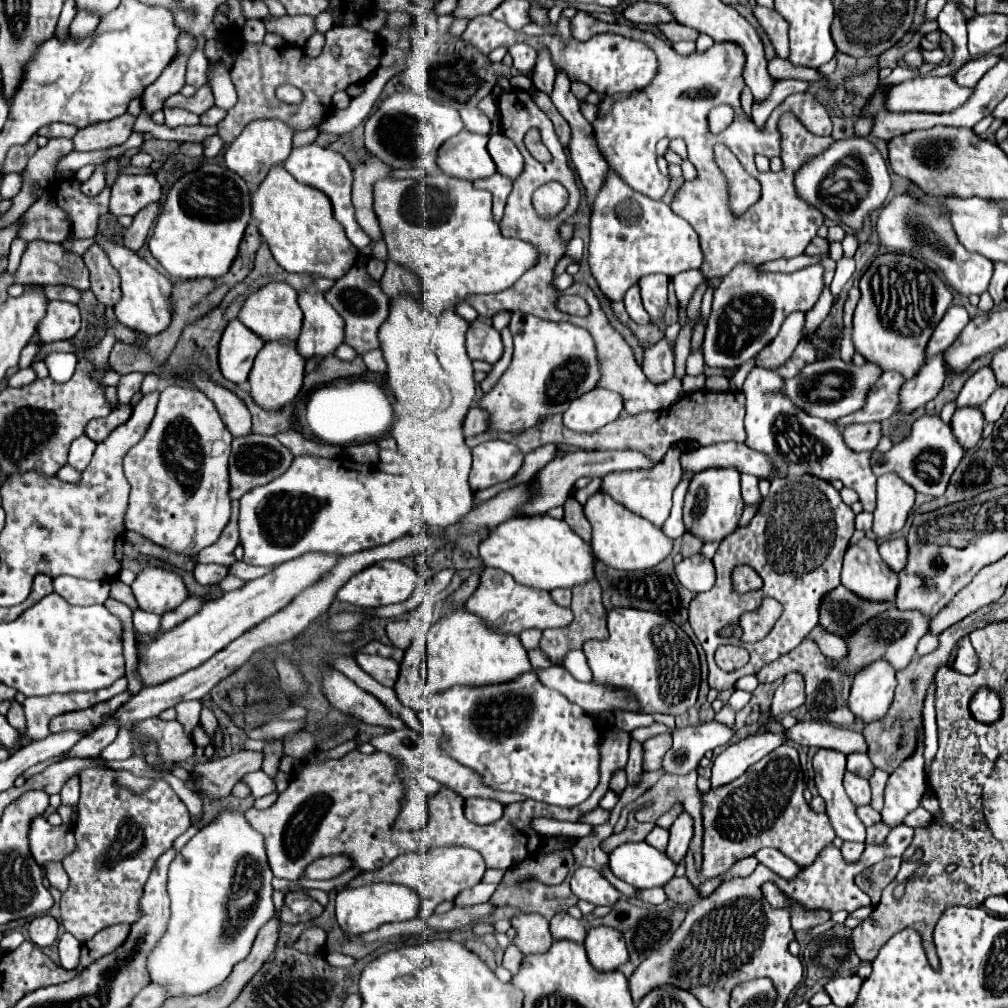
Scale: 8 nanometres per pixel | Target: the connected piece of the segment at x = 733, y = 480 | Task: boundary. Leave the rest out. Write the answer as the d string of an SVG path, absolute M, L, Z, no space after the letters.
M708 468L690 478L684 502L686 532L704 538L706 542L724 540L738 528L744 500L740 496L740 472L734 468Z

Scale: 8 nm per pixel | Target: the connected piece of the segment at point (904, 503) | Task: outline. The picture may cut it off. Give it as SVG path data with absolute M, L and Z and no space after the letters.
M894 472L878 478L878 506L874 510L874 534L900 532L914 506L916 492Z

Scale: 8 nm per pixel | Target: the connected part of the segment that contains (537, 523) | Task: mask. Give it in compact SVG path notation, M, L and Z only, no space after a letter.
M548 514L510 518L492 528L488 536L480 540L478 548L486 566L500 568L518 582L540 590L552 592L554 588L572 588L594 578L594 554L590 544L574 534L564 520L556 520Z

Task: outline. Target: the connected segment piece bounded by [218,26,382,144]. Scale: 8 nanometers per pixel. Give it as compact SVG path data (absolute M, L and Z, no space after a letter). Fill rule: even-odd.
M332 26L326 32L324 50L318 58L310 58L298 46L270 48L266 44L246 44L240 30L228 28L226 36L238 58L230 72L232 84L238 94L238 102L228 110L228 116L218 124L218 136L232 144L234 138L254 120L280 118L290 122L294 130L306 130L320 124L320 118L332 112L332 94L346 90L350 84L364 82L378 66L382 58L382 40L378 34L364 30L362 26ZM280 84L292 84L302 90L304 100L300 104L286 104L276 98L274 90Z

